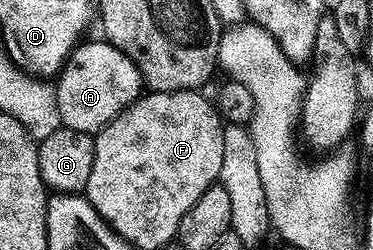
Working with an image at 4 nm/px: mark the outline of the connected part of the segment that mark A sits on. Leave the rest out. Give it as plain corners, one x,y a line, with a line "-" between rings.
97,37
93,43
84,42
77,42
76,46
72,48
72,52
64,60
64,65
58,72
58,78
55,80
54,86
61,124
75,131
96,133
114,117
122,114
134,100
140,98
142,80
134,61
130,61
130,57
126,57
126,53
119,51
112,43
100,37

